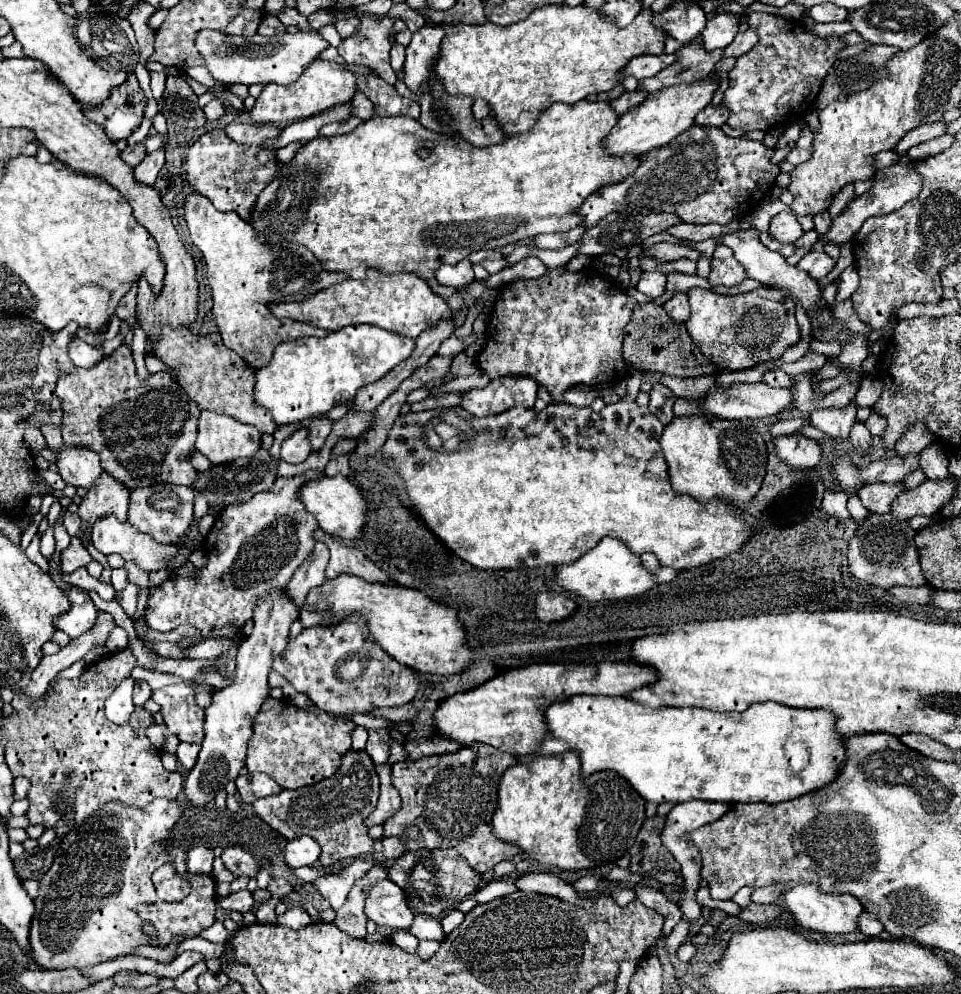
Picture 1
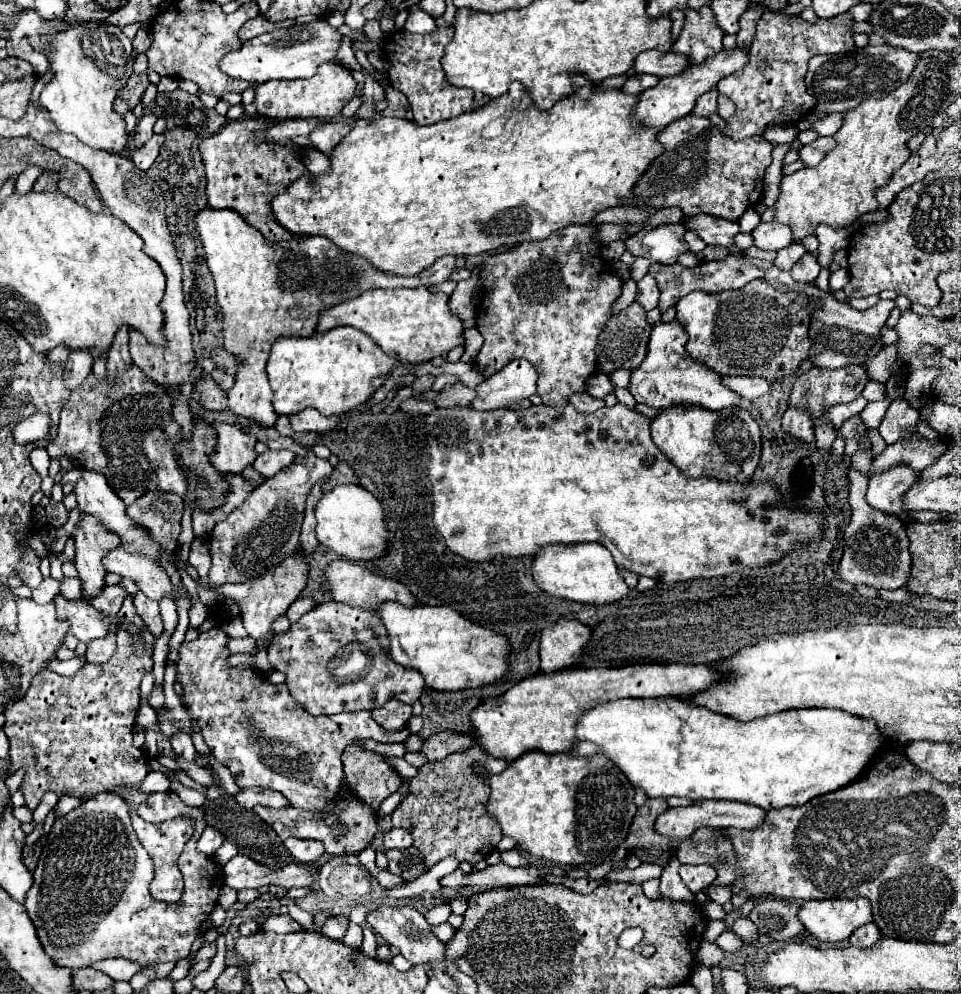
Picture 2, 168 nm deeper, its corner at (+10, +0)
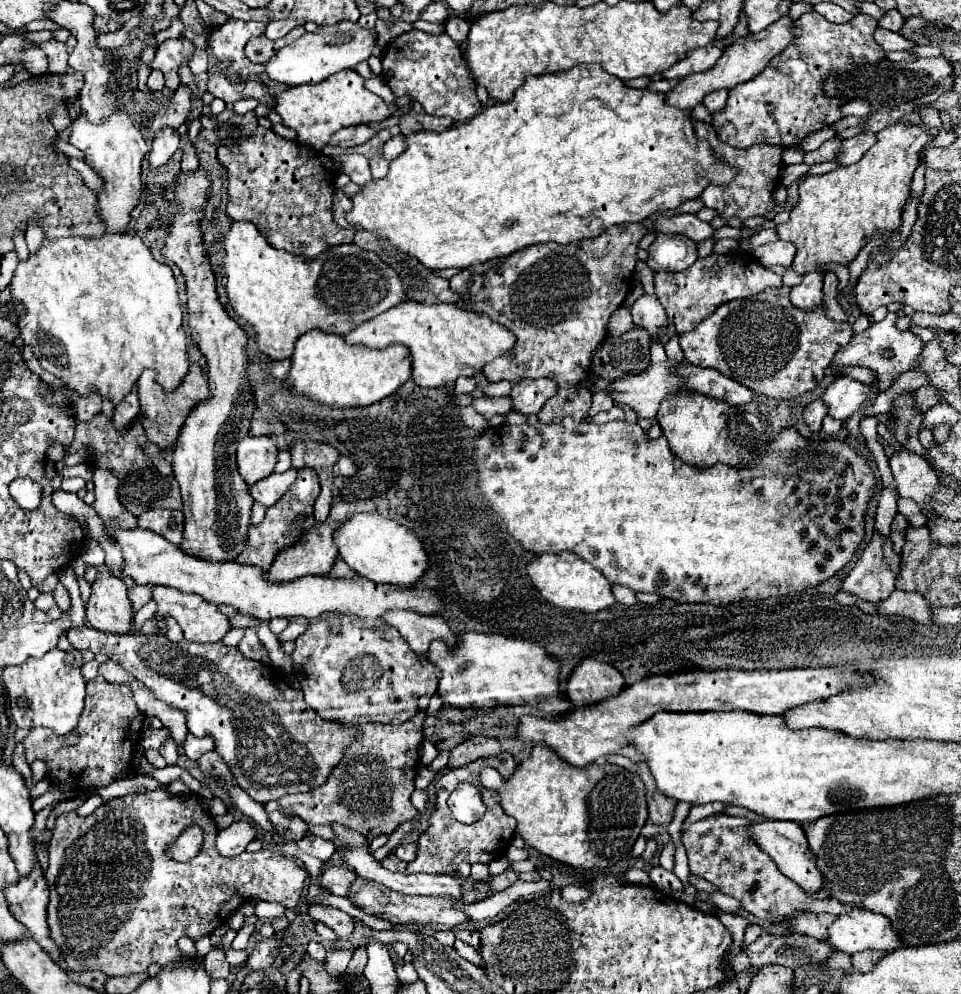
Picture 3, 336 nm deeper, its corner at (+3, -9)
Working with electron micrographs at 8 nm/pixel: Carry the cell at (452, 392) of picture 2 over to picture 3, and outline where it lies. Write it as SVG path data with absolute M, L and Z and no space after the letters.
M478 398L478 400L474 400L472 406L486 420L490 420L496 414L512 412L512 400L510 398Z

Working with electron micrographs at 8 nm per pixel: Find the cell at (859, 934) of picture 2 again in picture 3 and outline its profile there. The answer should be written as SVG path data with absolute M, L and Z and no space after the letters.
M864 950L852 956L852 966L856 972L870 972L878 960L884 956L886 952L878 952L878 950Z

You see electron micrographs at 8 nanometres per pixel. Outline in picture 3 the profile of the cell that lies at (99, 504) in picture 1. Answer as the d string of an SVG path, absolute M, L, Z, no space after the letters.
M98 568L100 576L94 582L92 596L86 604L86 620L92 628L108 634L124 636L132 632L134 612L128 598L128 588L120 578L106 568Z

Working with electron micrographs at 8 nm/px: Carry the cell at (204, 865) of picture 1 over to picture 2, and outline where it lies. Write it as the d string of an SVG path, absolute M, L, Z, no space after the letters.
M207 827L207 829L203 831L203 835L199 837L199 841L197 841L197 851L199 851L201 855L211 857L211 855L221 847L221 843L223 843L223 835L221 835L219 831Z

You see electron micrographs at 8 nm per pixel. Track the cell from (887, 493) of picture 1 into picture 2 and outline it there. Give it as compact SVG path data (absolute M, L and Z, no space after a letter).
M905 465L869 477L867 503L879 511L895 513L903 523L911 521L901 503L903 493L917 481L917 473Z

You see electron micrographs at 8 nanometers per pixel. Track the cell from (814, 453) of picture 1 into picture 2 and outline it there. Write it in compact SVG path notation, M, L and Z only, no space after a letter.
M789 407L785 411L785 415L783 415L781 427L793 439L815 445L815 429L813 429L813 419L811 419L809 413L805 413L805 411L797 409L797 407Z

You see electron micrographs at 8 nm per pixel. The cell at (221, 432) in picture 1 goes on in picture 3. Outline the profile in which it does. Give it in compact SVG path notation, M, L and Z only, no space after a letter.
M246 436L238 444L238 470L248 486L270 476L278 460L278 448L268 436Z

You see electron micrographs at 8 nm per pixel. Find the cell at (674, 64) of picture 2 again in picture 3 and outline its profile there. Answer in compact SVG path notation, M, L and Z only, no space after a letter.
M710 44L710 46L688 52L686 60L680 60L678 64L670 66L668 70L662 72L662 76L666 80L674 80L674 78L684 78L684 76L696 74L696 72L706 72L718 62L718 58L720 58L720 48Z

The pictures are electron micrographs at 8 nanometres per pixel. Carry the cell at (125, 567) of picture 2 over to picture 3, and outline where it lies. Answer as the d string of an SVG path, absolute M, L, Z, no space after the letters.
M156 586L154 588L154 602L158 604L156 614L162 616L172 616L180 628L184 630L184 638L188 642L200 642L200 644L208 644L208 642L220 642L228 630L232 630L230 618L226 618L224 614L218 612L216 604L210 604L208 600L204 600L198 594L186 594L186 592L178 592L174 588L166 588L166 586Z

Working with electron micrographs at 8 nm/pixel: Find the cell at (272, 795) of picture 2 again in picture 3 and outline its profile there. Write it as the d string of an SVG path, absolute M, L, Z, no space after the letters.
M418 712L404 724L358 724L358 736L342 754L342 760L330 772L326 784L306 794L290 794L280 798L280 808L290 808L306 824L342 824L358 830L366 840L380 834L392 834L396 826L410 820L416 810L410 804L414 778L420 764L420 744L424 740L422 726L426 712Z

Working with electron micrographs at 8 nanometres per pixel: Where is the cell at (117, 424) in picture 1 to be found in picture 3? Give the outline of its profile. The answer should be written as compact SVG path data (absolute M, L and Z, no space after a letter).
M98 414L96 418L88 422L80 422L74 434L74 442L70 444L70 452L80 450L88 446L94 454L94 462L102 468L110 468L120 478L120 502L128 512L134 516L140 516L142 512L150 508L168 508L168 510L182 510L182 498L176 478L172 478L172 466L164 458L150 458L142 452L142 446L146 444L146 434L140 424L140 418L132 424L132 428L126 434L118 434L112 420L108 420L104 414Z

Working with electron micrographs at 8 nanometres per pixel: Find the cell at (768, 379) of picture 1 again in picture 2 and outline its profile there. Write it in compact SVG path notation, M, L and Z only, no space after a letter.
M723 377L723 383L727 383L743 399L757 399L771 389L771 383L763 377Z

